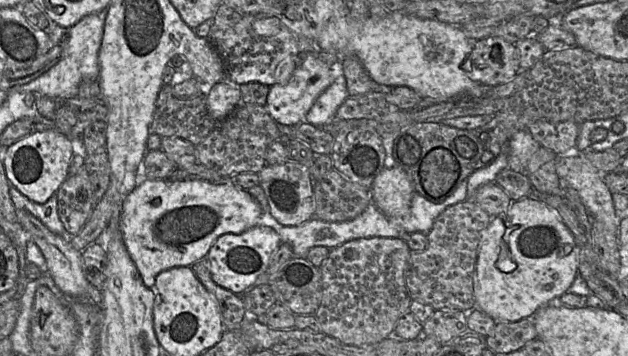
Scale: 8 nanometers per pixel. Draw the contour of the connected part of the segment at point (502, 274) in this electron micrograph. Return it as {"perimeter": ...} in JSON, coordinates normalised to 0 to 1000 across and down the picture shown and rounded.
{"perimeter":[[[847,548],[818,565],[806,596],[783,610],[768,654],[755,784],[758,860],[793,907],[850,890],[877,843],[906,820],[922,770],[922,719],[924,697],[912,657],[877,581]]]}

